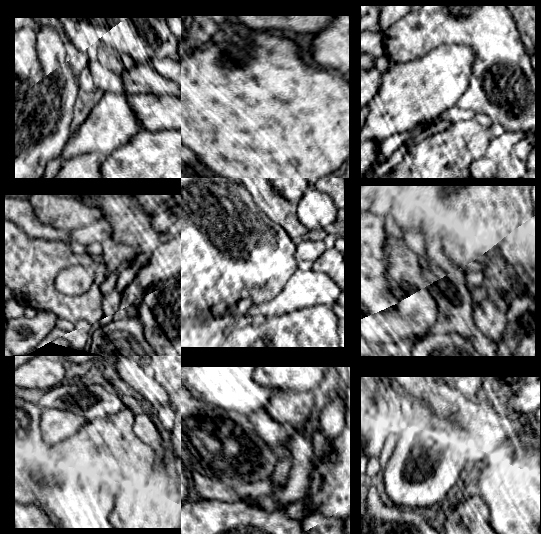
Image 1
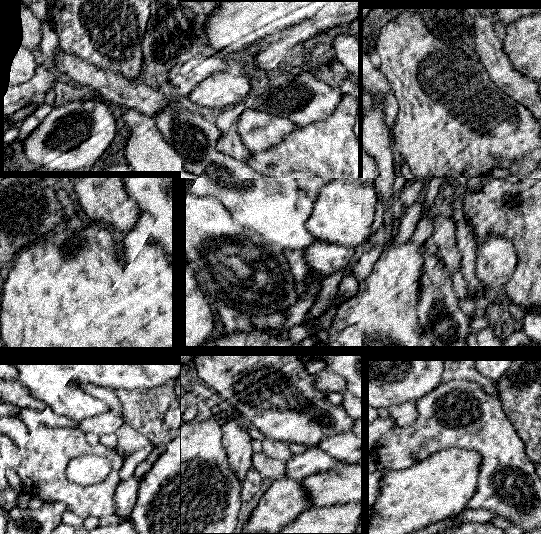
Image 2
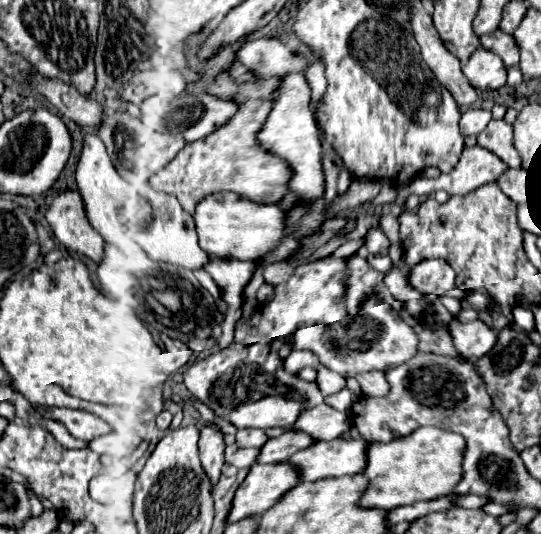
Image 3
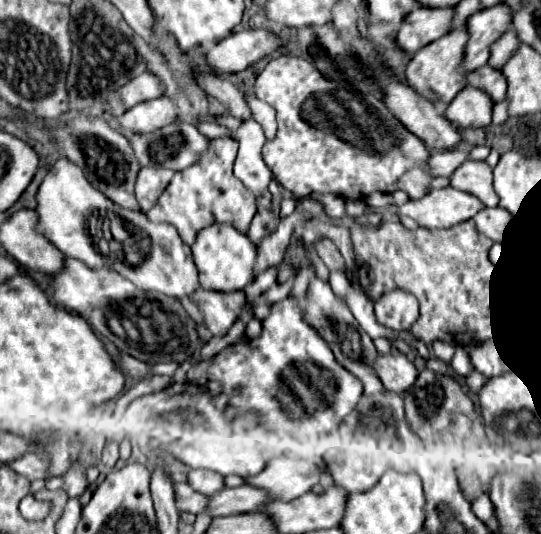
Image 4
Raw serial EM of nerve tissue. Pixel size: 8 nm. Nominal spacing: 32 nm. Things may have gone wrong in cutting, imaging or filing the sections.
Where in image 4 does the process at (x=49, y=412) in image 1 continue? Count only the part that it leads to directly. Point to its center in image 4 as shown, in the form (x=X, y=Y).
(x=149, y=186)

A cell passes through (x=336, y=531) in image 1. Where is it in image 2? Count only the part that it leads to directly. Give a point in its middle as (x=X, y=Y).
(x=267, y=385)

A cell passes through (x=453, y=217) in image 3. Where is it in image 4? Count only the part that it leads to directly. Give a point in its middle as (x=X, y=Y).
(x=448, y=272)

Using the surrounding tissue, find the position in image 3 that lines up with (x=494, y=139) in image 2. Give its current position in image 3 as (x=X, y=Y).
(x=424, y=131)

